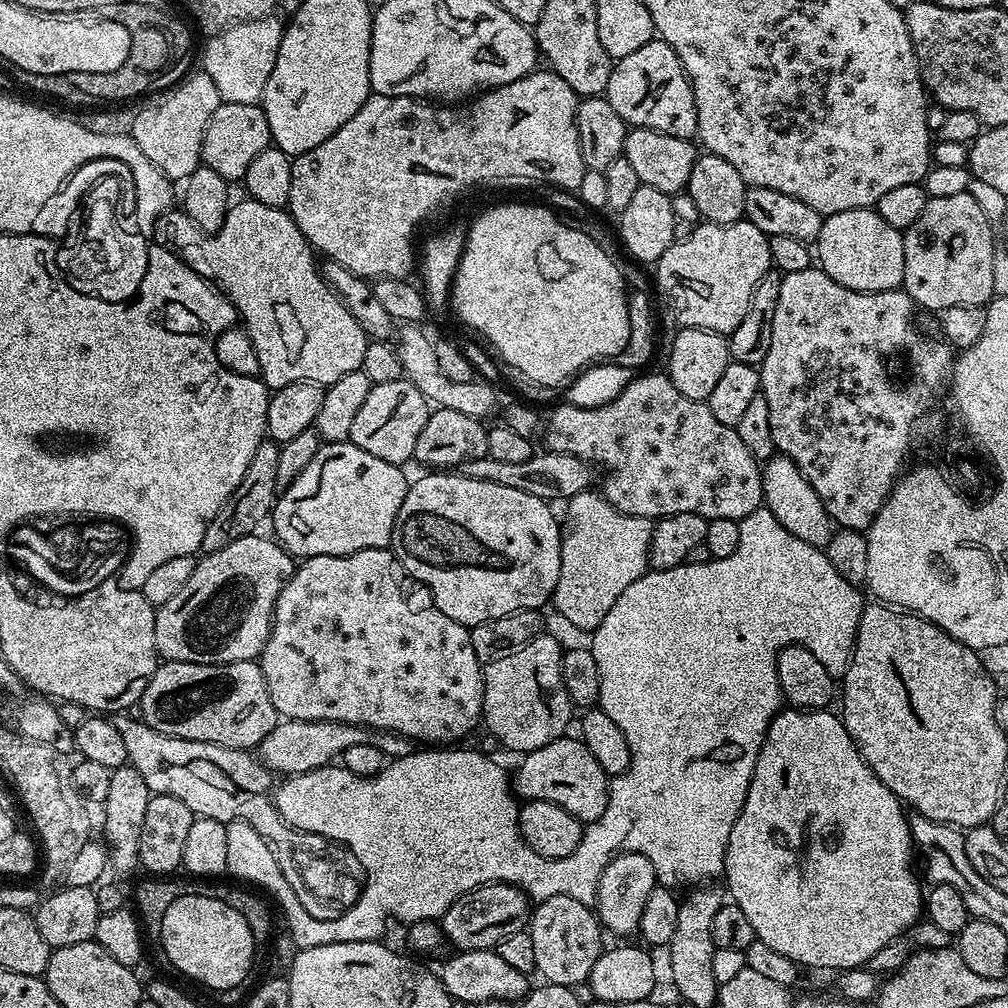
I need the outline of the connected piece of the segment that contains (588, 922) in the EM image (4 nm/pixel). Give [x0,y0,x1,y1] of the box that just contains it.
[526,896,606,988]

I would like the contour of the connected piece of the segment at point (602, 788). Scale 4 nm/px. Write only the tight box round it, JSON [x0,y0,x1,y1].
[514,738,610,822]

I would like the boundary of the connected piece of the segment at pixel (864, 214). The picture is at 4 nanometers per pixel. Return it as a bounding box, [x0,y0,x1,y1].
[814,208,904,292]

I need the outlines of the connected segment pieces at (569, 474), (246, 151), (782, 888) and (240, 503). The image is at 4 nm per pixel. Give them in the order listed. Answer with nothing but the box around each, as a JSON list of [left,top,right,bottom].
[[454,450,594,502],[202,102,272,182],[723,707,922,970],[200,440,280,555]]

